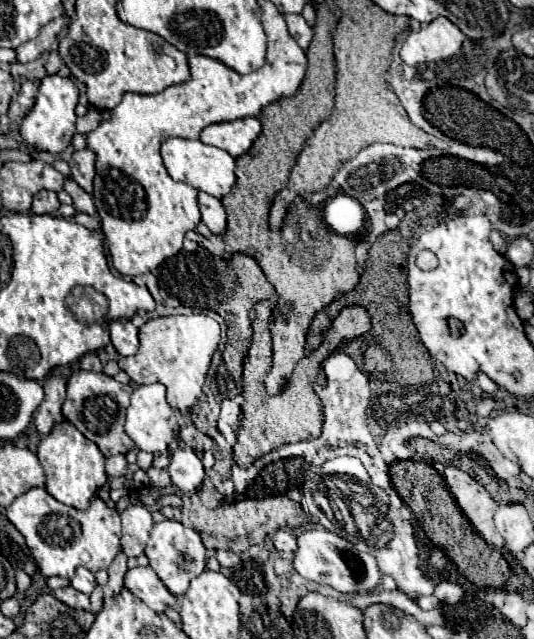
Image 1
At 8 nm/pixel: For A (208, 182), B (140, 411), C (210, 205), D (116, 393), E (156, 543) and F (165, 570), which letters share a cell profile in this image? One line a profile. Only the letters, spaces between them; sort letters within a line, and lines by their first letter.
A
B
C
D
E F

